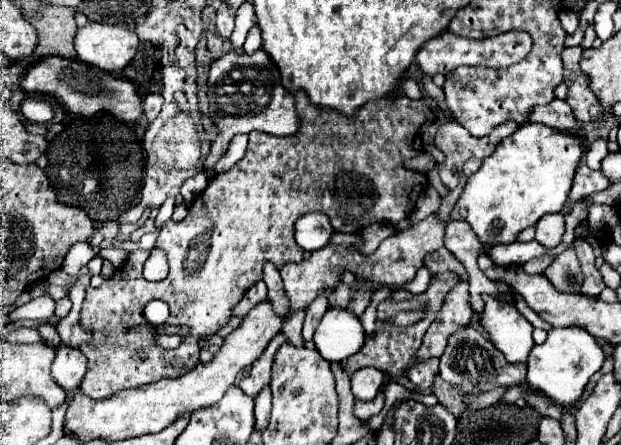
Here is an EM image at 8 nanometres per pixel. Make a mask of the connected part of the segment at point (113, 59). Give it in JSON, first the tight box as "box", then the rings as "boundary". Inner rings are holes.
{"box":[75,22,139,72],"boundary":[[[89,22],[85,28],[79,28],[77,36],[75,36],[75,50],[79,60],[105,70],[105,72],[117,72],[123,70],[135,56],[139,46],[139,38],[135,32],[129,32],[123,26],[107,26],[107,24],[99,24],[99,22]]]}

